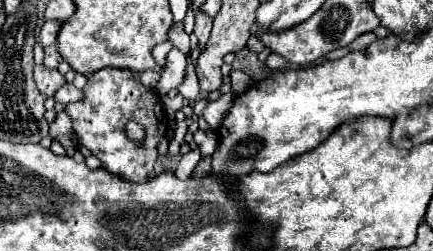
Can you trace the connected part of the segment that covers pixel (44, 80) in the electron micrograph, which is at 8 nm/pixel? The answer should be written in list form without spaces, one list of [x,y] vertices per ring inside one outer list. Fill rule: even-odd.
[[[35,65],[35,83],[37,83],[37,89],[45,95],[45,97],[51,97],[53,91],[57,91],[57,87],[65,85],[65,77],[57,71],[57,69],[49,69],[45,65]]]

